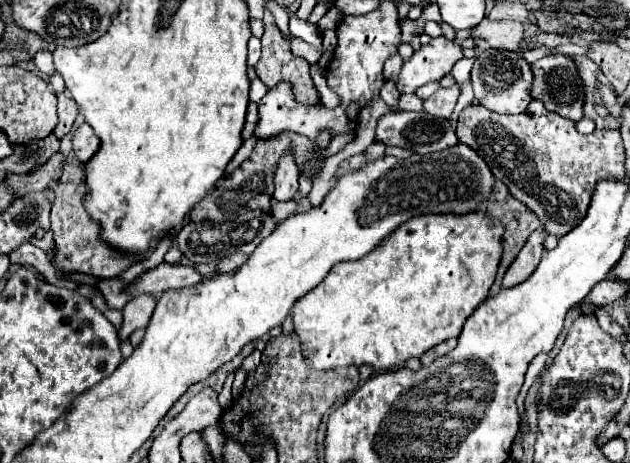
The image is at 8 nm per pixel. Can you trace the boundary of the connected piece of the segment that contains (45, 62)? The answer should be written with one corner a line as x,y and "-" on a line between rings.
39,49
39,51
35,53
35,57
33,57
33,63
35,63
35,67
37,67
43,75
51,75
51,73
55,71
55,67
53,67
53,55
51,55
49,49

